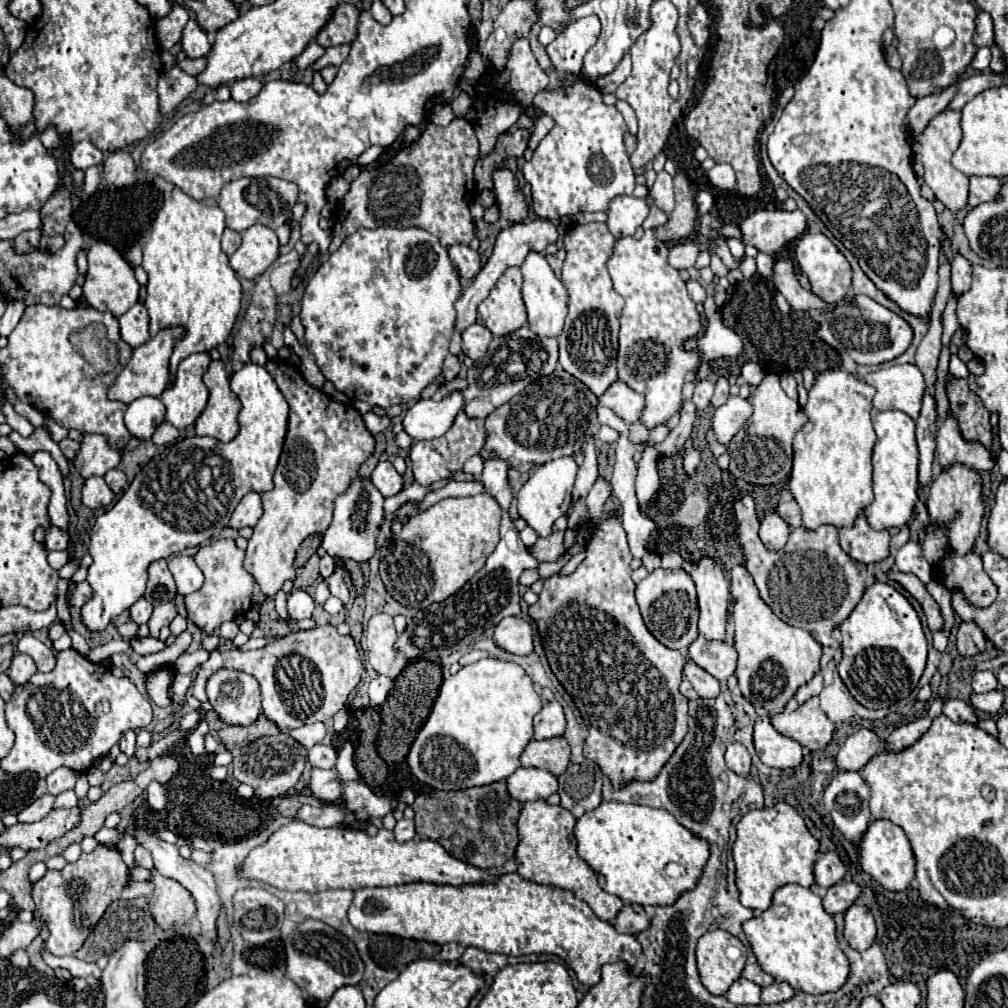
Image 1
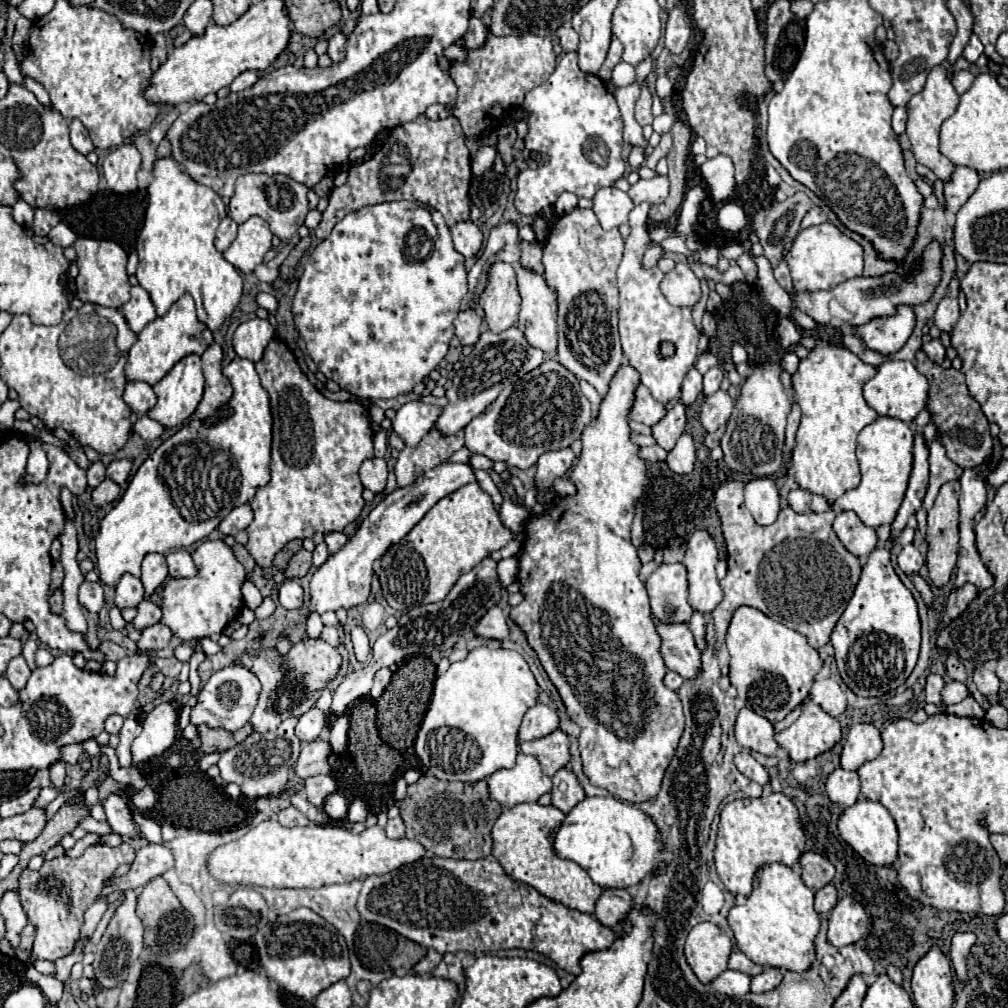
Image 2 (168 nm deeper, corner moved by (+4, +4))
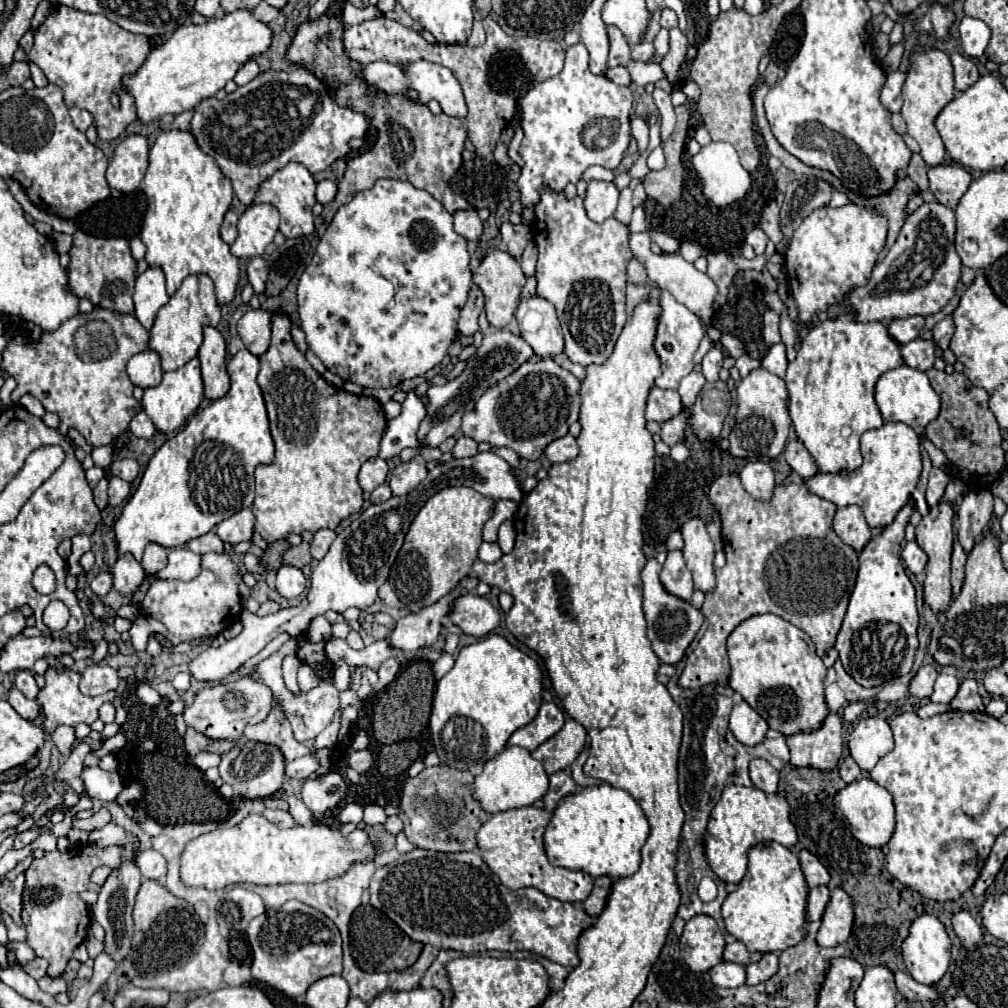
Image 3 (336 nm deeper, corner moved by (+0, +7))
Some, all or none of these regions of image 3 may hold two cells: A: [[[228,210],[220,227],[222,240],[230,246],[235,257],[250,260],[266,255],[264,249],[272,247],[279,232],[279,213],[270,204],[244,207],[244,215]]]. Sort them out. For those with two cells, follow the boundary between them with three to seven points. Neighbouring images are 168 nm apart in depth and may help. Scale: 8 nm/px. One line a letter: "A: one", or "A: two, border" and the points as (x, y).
A: two, border (240, 213), (236, 221), (237, 235), (231, 245)

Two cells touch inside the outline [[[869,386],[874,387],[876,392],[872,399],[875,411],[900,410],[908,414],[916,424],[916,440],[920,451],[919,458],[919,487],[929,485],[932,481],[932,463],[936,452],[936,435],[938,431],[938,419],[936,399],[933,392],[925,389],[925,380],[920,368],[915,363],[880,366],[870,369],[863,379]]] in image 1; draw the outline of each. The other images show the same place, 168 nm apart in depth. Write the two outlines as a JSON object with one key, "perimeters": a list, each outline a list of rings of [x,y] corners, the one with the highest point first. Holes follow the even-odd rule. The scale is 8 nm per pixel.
{"perimeters":[[[[915,363],[870,369],[863,382],[876,389],[872,399],[875,411],[900,410],[914,421],[919,417],[926,389],[922,371]]],[[[925,391],[919,417],[916,419],[916,440],[920,451],[919,458],[919,487],[929,485],[932,481],[932,463],[936,452],[936,435],[938,419],[936,399],[933,392]]]]}

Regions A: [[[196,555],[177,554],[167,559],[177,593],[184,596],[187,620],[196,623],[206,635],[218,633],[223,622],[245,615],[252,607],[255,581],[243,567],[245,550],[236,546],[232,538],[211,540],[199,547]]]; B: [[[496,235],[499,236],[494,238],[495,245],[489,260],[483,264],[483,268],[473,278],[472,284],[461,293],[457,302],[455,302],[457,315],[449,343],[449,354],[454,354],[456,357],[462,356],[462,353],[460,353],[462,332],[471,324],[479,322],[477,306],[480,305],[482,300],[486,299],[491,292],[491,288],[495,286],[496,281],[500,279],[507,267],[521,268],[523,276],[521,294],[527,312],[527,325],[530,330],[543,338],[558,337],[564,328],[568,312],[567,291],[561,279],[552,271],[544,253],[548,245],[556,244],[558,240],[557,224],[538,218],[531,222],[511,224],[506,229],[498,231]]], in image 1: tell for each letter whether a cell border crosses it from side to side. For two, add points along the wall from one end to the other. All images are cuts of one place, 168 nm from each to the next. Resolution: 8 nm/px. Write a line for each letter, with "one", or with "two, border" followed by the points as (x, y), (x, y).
A: two, border (193, 556), (193, 560), (201, 571), (203, 581), (197, 590), (184, 596)
B: two, border (543, 253), (531, 250), (518, 266)

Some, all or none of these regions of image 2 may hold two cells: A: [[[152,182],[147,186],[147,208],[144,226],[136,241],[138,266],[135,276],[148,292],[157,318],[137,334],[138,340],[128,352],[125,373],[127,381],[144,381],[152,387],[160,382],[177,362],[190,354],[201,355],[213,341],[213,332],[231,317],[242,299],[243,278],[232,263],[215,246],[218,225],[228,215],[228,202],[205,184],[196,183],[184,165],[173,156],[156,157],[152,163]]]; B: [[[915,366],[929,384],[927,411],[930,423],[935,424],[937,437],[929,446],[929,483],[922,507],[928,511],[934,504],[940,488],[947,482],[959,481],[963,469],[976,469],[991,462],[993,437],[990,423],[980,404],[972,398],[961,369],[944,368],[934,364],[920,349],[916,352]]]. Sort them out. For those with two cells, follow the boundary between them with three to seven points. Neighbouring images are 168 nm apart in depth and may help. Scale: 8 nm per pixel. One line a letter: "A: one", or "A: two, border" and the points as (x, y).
A: two, border (157, 317), (162, 315), (186, 292), (194, 300), (197, 317), (211, 331)
B: two, border (937, 436), (937, 439), (944, 448), (945, 454), (963, 468)

